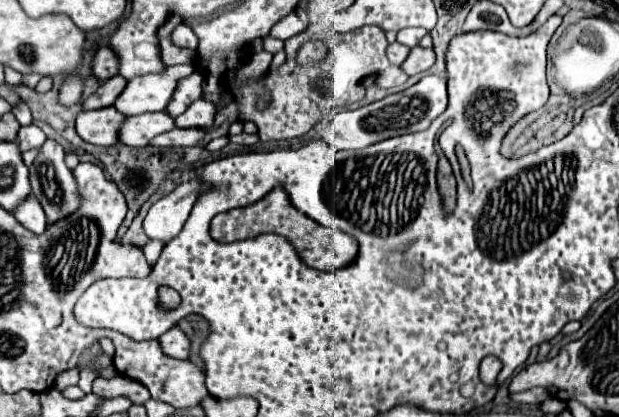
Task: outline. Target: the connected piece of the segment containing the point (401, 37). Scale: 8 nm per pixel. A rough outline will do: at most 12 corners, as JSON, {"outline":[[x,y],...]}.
{"outline":[[404,28],[396,40],[414,48],[428,34],[426,28]]}

